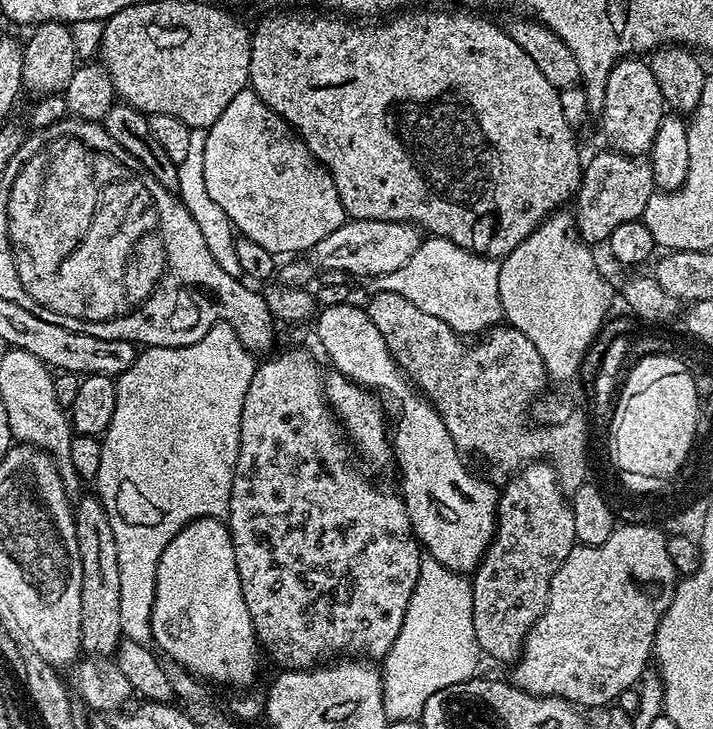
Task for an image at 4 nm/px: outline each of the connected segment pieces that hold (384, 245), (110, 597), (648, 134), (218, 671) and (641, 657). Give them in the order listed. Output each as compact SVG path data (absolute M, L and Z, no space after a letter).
M348 218L342 226L338 226L338 230L334 230L334 234L326 234L311 245L310 259L317 269L324 272L343 272L349 277L385 276L410 262L421 239L421 229L415 224Z
M81 495L74 504L74 538L78 538L78 550L82 558L82 630L80 646L87 655L111 657L119 647L123 632L121 627L120 600L122 582L118 579L118 546L114 542L114 530L99 496Z
M625 58L610 69L604 87L604 103L599 112L604 123L604 136L615 151L638 157L650 152L659 123L665 116L666 105L647 59Z
M203 516L192 520L185 528L178 530L166 550L162 550L154 590L151 643L165 657L173 658L204 682L213 680L216 684L248 684L255 678L258 653L256 631L250 622L250 610L246 610L246 598L242 598L242 582L238 578L232 536L223 519Z
M628 522L621 523L601 544L580 544L573 548L572 552L558 566L554 578L550 582L550 594L544 607L544 613L536 619L534 627L528 629L524 639L524 647L520 649L518 659L511 665L511 683L524 692L535 696L561 696L563 700L569 700L572 704L588 708L600 708L619 701L620 695L626 690L636 688L642 675L649 671L650 661L653 659L652 644L656 641L656 631L660 625L660 619L666 614L670 602L676 593L678 580L672 575L672 563L668 560L668 552L664 552L664 540L656 536L653 528L632 528Z

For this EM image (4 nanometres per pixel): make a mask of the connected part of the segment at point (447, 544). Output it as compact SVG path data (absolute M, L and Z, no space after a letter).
M349 302L321 307L315 324L316 336L337 371L385 397L388 395L400 400L390 439L394 461L400 467L398 492L404 498L412 533L421 549L452 572L475 572L496 533L497 485L487 484L464 465L465 457L454 438L450 438L446 422L442 422L430 401L414 391L404 371L392 361L386 342L382 342L382 334L378 334L378 326L370 322L361 305L359 308L356 302Z

